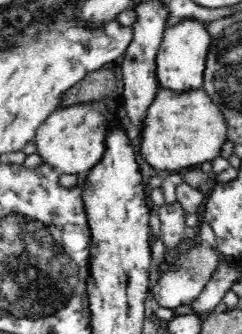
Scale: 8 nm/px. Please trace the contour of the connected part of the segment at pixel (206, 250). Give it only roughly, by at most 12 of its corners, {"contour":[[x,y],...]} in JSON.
{"contour":[[198,236],[165,253],[149,294],[189,305],[217,273],[219,251]]}

